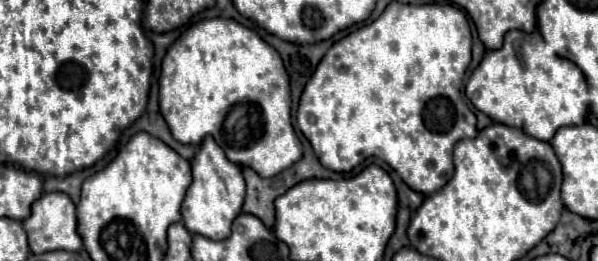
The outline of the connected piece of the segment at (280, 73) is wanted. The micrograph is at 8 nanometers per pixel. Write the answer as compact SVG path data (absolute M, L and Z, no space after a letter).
M214 18L214 20L202 20L194 26L190 26L166 52L164 60L162 60L162 74L160 74L160 112L174 136L174 140L178 140L180 144L200 144L206 136L212 136L216 140L216 144L226 152L226 158L238 166L248 166L254 172L258 172L262 178L272 178L276 174L280 174L282 170L290 168L294 162L298 162L302 158L302 146L298 136L294 134L292 128L292 118L290 118L290 82L288 82L288 74L284 70L282 58L278 56L278 52L268 46L254 30L234 22L234 20L224 20L224 18Z

